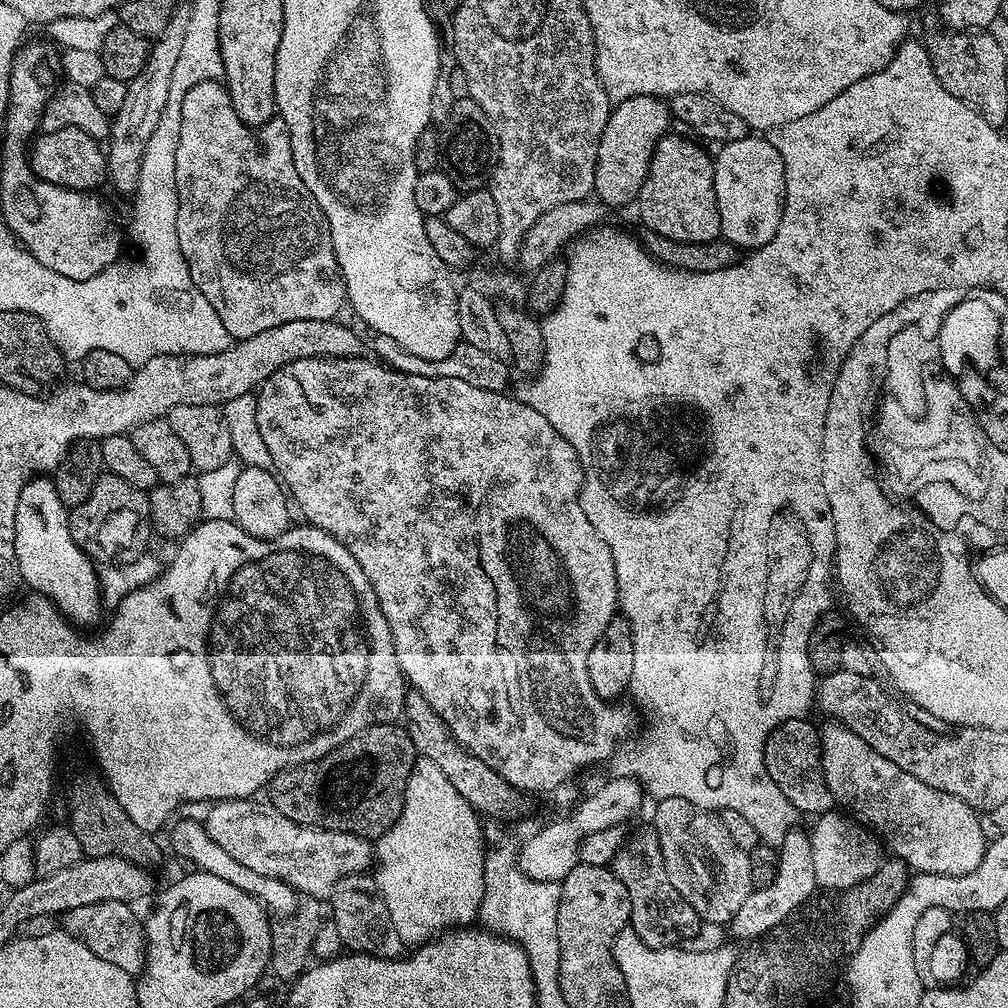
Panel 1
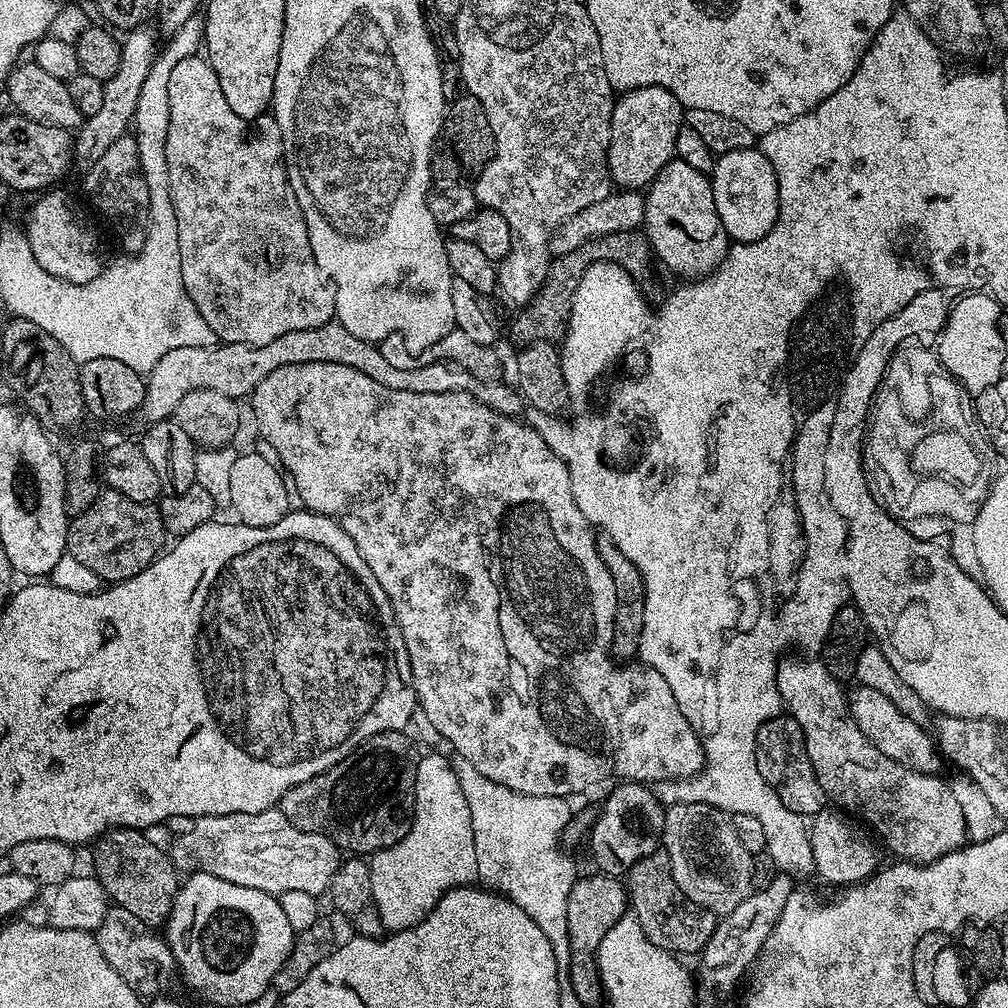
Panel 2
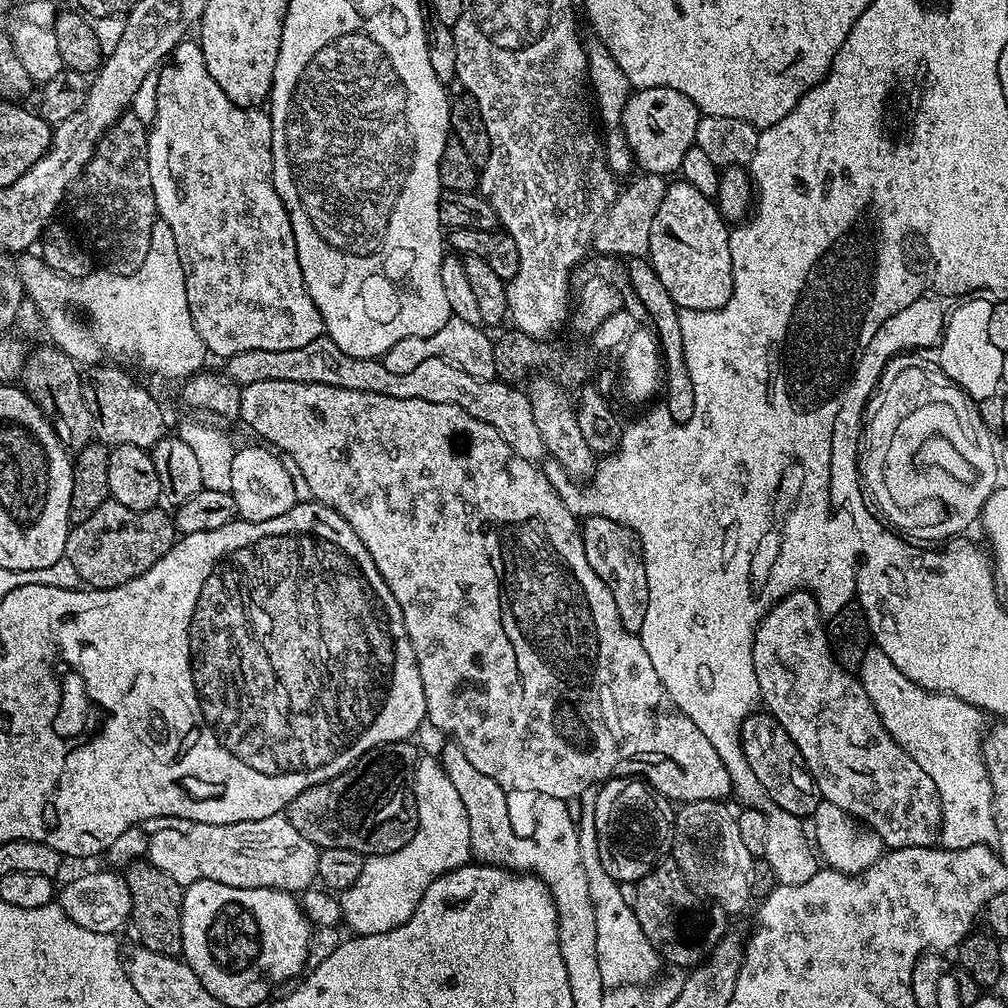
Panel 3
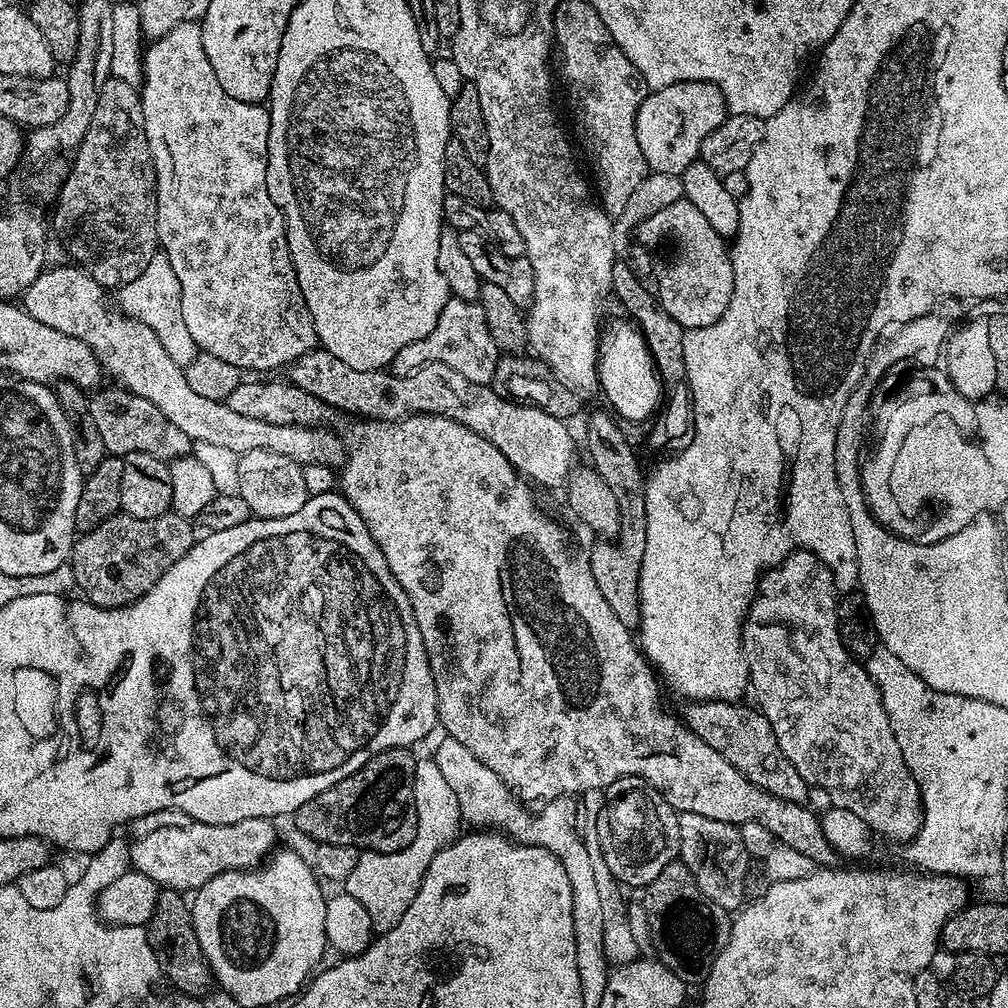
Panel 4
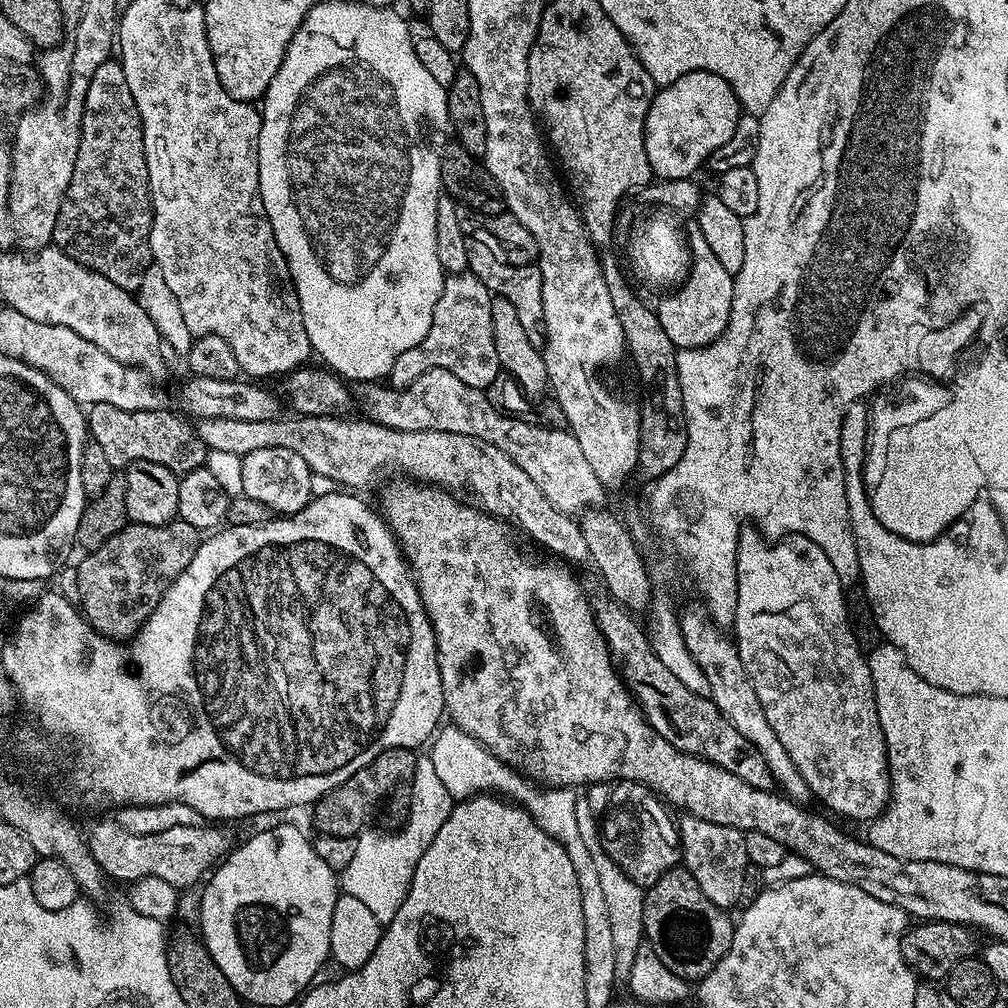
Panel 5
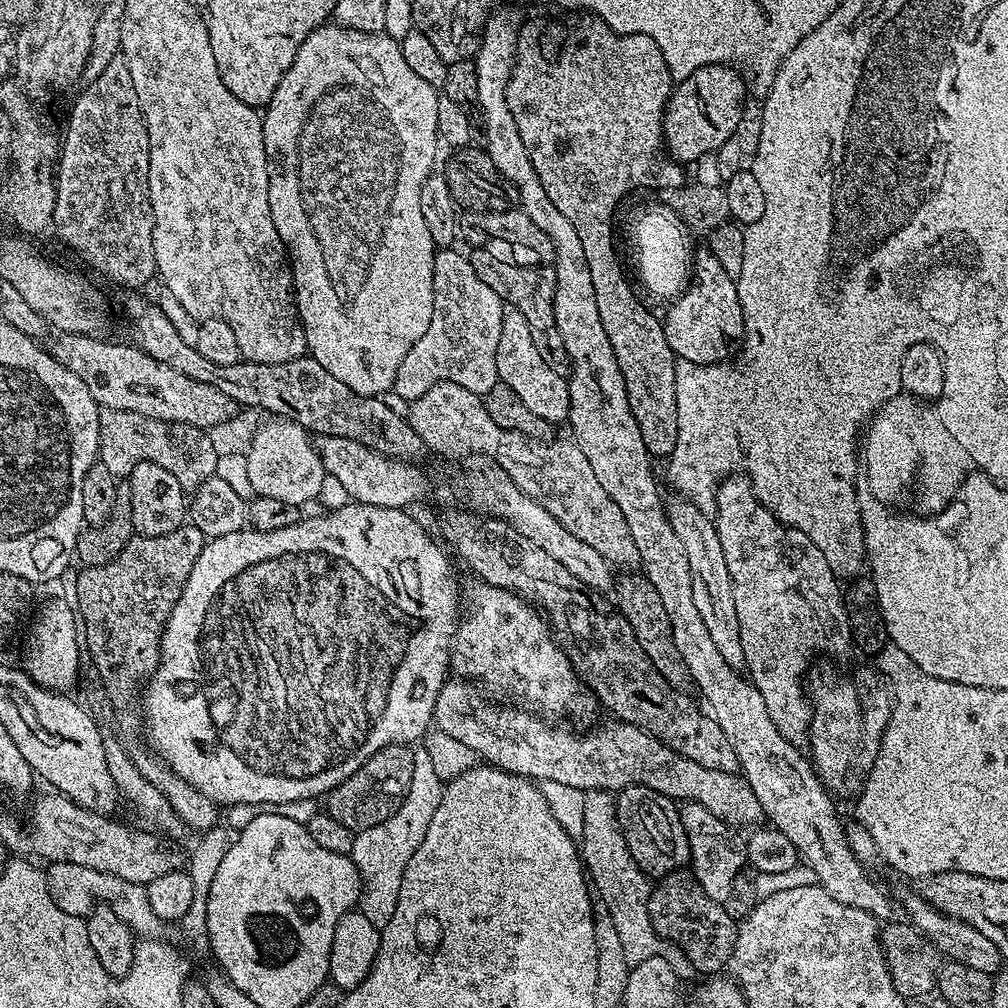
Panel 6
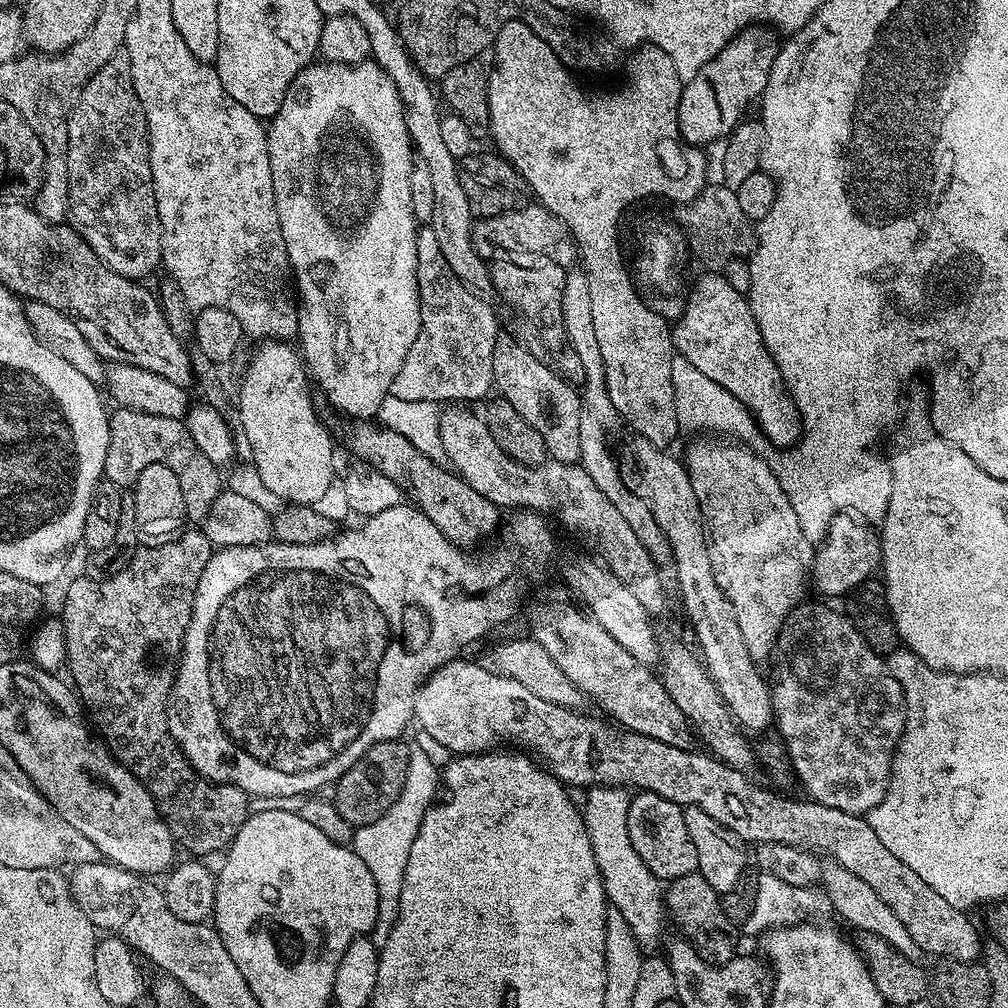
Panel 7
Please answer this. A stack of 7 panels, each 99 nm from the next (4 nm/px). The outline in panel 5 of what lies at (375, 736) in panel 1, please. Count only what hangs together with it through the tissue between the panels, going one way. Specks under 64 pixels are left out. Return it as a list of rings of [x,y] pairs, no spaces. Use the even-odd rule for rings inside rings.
[[[410,748],[382,750],[378,758],[362,766],[362,770],[350,774],[346,782],[334,786],[334,790],[316,801],[311,809],[312,820],[317,828],[315,831],[320,834],[357,837],[361,832],[388,830],[407,821],[412,801],[416,758],[417,753]]]

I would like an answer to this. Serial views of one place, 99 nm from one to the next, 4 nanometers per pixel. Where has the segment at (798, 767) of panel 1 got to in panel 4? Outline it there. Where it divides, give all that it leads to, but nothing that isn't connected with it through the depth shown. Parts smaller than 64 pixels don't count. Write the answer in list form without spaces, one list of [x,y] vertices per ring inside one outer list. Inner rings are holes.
[[[727,700],[688,702],[683,705],[685,708],[682,722],[694,734],[698,734],[698,738],[702,738],[706,746],[718,750],[718,754],[722,754],[726,762],[734,766],[734,770],[754,782],[754,786],[774,794],[774,798],[804,804],[807,801],[808,788],[810,789],[809,781],[804,780],[802,774],[794,770],[790,758],[782,754],[782,746],[778,746],[778,738],[763,712],[755,707],[743,708],[742,705],[743,703]]]

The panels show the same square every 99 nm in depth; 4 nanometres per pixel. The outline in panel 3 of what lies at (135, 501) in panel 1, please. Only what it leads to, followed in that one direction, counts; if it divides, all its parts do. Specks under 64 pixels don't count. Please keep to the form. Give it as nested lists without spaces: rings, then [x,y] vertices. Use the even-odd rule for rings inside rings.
[[[108,499],[86,518],[86,522],[72,524],[68,529],[66,546],[64,547],[64,558],[69,559],[74,564],[75,569],[80,575],[81,581],[89,588],[113,588],[122,586],[150,570],[162,554],[171,550],[173,544],[178,539],[175,519],[163,512],[163,507],[157,506],[150,510],[130,510],[130,506],[122,506],[122,502]]]

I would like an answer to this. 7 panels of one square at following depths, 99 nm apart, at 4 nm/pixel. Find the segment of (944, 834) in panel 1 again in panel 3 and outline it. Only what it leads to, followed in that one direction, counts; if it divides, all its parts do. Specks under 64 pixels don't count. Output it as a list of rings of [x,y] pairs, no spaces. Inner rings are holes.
[[[791,592],[762,617],[754,634],[752,657],[763,707],[790,734],[821,797],[834,806],[842,806],[851,816],[873,828],[889,849],[935,845],[942,822],[938,790],[930,774],[884,729],[859,679],[832,656],[826,620],[811,592]]]

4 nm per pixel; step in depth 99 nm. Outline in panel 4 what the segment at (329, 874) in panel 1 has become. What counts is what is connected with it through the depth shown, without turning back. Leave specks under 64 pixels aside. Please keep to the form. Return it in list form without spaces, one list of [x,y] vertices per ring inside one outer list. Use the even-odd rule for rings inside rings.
[[[246,818],[242,822],[233,824],[193,822],[185,827],[163,827],[155,830],[154,833],[147,834],[146,837],[138,837],[131,841],[130,864],[135,871],[146,874],[146,878],[150,878],[161,889],[173,888],[176,892],[188,894],[206,882],[210,882],[210,878],[218,878],[218,874],[255,869],[277,847],[275,846],[276,828],[274,825],[272,820]]]

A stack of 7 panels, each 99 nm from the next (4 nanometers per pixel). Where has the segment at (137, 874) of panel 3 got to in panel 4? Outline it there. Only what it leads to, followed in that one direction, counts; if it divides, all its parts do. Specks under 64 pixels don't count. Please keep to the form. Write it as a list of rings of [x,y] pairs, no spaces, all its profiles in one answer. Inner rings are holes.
[[[173,888],[161,890],[154,914],[148,919],[146,927],[148,941],[154,950],[154,958],[158,962],[163,979],[165,981],[168,979],[184,992],[182,994],[192,998],[203,997],[213,987],[214,977],[198,946],[198,934],[192,925],[192,909],[189,901]]]

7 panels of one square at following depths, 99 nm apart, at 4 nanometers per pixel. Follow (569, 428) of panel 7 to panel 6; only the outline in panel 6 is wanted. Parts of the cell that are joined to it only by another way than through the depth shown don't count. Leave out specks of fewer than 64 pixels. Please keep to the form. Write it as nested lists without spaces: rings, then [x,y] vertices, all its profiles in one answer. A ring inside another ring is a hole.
[[[505,304],[502,310],[502,334],[498,334],[498,374],[499,383],[510,386],[526,410],[538,414],[538,418],[546,418],[546,422],[553,426],[560,426],[560,423],[563,425],[567,421],[572,405],[568,381],[558,374],[558,370],[550,370],[542,354],[538,354],[530,322],[526,322],[524,315],[509,304]]]

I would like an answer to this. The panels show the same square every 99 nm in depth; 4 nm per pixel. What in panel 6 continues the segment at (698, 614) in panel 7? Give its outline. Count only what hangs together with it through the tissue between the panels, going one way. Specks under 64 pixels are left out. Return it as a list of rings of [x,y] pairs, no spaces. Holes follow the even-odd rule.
[[[680,498],[668,500],[666,511],[668,521],[682,541],[686,549],[686,562],[690,562],[690,578],[694,586],[694,603],[702,614],[702,622],[718,646],[722,658],[730,662],[730,666],[737,670],[744,668],[744,655],[742,654],[742,630],[738,626],[738,610],[734,610],[734,586],[730,578],[730,569],[726,566],[726,558],[722,550],[722,542],[718,542],[716,525],[709,515],[695,504],[685,502]],[[708,516],[708,518],[707,518]]]

